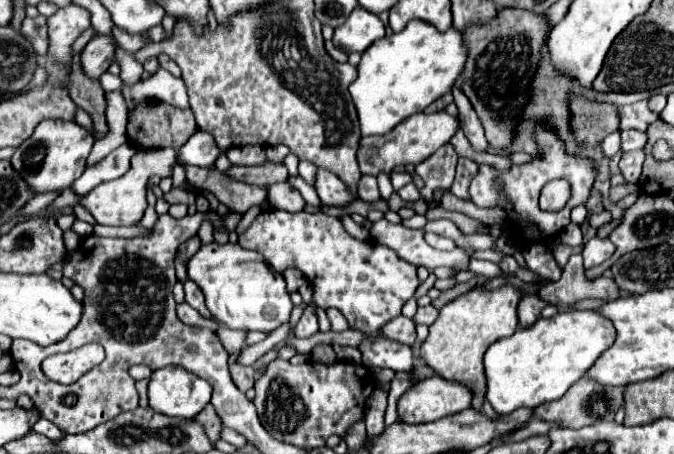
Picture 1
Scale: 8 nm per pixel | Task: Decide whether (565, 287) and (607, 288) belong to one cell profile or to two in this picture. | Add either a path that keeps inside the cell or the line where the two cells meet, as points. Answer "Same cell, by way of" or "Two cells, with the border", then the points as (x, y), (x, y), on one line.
Same cell, by way of (586, 289)

